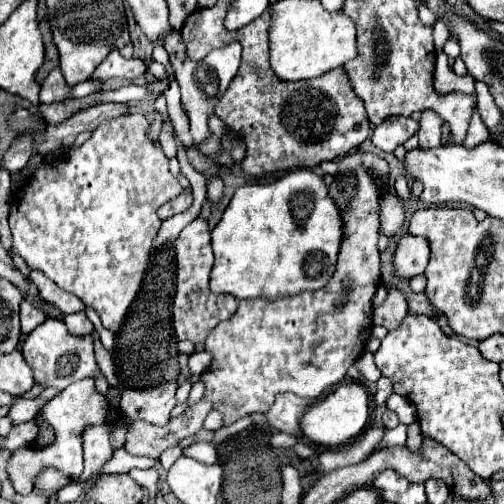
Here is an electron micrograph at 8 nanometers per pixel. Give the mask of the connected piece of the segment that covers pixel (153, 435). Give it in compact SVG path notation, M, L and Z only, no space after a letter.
M197 401L189 409L185 409L183 415L171 419L163 427L147 425L147 423L131 423L125 449L131 455L145 455L151 459L157 459L165 449L177 447L183 439L195 435L211 411L209 401Z

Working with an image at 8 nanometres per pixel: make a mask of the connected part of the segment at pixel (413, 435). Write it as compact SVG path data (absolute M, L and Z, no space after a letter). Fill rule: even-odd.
M415 421L415 423L411 423L411 425L409 425L409 435L407 435L407 447L415 451L415 449L417 449L419 445L421 445L421 439L423 439L423 437L421 437L420 426L419 423Z

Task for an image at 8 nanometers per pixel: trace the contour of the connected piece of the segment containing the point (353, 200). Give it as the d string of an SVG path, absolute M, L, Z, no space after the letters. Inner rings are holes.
M357 151L347 153L335 159L339 165L333 183L329 185L329 195L335 205L341 209L341 219L345 221L345 241L341 241L341 253L337 269L329 283L319 291L303 291L295 297L283 297L277 301L265 299L247 299L239 303L237 313L221 321L211 329L209 337L203 343L203 349L213 355L211 365L205 373L199 375L199 381L211 391L211 401L219 407L235 407L235 421L247 417L249 413L265 413L273 403L277 393L291 391L297 397L315 399L327 387L339 383L353 361L357 361L369 339L369 325L373 329L373 307L369 309L371 297L377 291L379 277L379 209L381 209L381 187L389 181L389 163L379 155Z

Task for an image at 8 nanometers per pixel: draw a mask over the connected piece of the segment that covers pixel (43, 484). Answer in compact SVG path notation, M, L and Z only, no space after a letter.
M45 469L45 471L37 477L35 489L37 489L37 491L45 491L47 495L53 495L55 491L63 489L67 483L69 483L69 479L63 477L61 473L57 473L55 469Z

